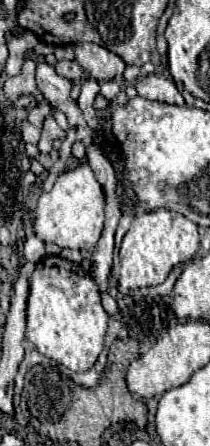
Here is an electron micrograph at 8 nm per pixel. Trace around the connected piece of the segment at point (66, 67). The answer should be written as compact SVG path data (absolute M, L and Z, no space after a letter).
M68 60L56 62L54 68L56 68L56 72L58 72L60 76L64 76L64 78L68 78L68 80L72 80L72 82L78 82L78 80L82 78L82 74L84 74L82 68L78 66L78 62L68 62Z

